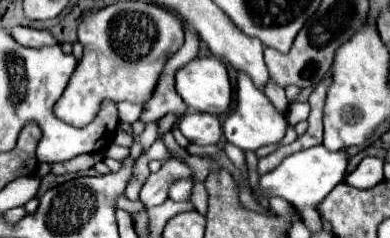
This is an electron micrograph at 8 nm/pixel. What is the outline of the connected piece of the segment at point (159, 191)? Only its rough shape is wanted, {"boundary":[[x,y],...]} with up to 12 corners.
{"boundary":[[168,160],[140,190],[144,208],[160,206],[176,178],[192,178],[186,162]]}

